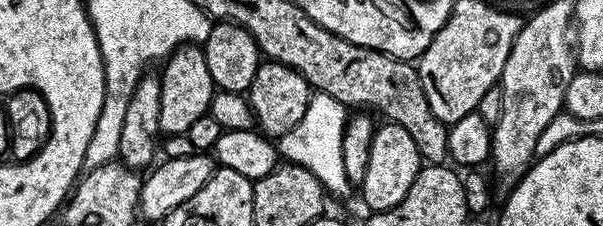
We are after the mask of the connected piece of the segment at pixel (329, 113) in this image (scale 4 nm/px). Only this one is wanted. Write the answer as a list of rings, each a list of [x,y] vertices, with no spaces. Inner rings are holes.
[[[321,94],[311,95],[310,105],[302,121],[295,124],[292,131],[284,134],[276,144],[283,161],[308,169],[331,197],[346,196],[352,191],[350,180],[344,174],[342,157],[342,139],[347,119],[346,105],[336,102],[336,98]]]

